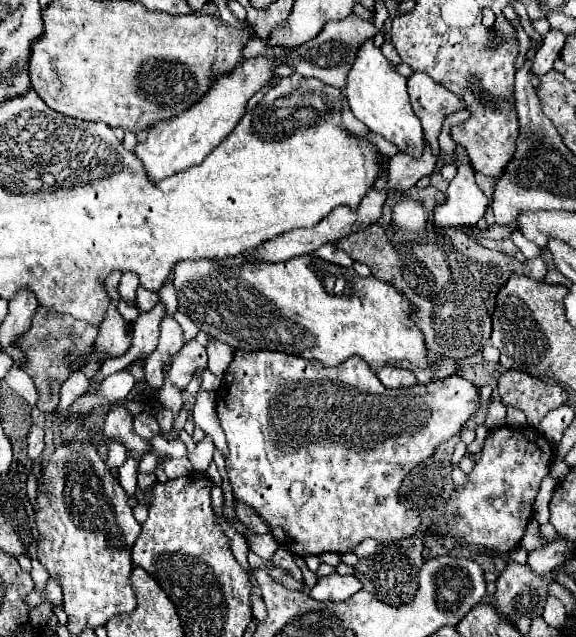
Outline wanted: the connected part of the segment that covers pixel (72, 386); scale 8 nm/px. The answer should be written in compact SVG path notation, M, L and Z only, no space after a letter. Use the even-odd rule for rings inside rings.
M70 374L70 378L62 384L60 404L56 411L67 410L78 397L88 394L88 392L90 392L90 378L86 378L84 374Z

